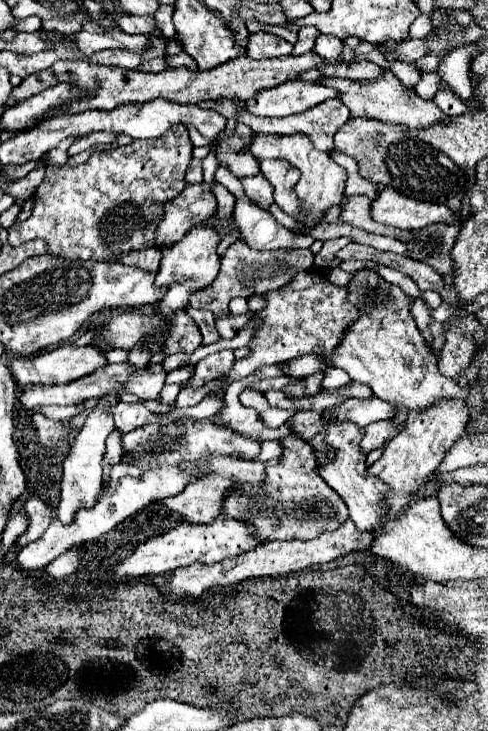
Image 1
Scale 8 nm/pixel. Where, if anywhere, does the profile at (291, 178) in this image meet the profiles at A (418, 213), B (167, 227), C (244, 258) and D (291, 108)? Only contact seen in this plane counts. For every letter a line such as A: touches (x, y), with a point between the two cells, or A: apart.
A: apart
B: apart
C: apart
D: apart

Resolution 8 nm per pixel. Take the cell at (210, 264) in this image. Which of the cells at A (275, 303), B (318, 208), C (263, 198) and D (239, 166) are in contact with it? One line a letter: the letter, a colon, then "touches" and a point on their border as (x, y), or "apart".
A: apart
B: apart
C: apart
D: apart

